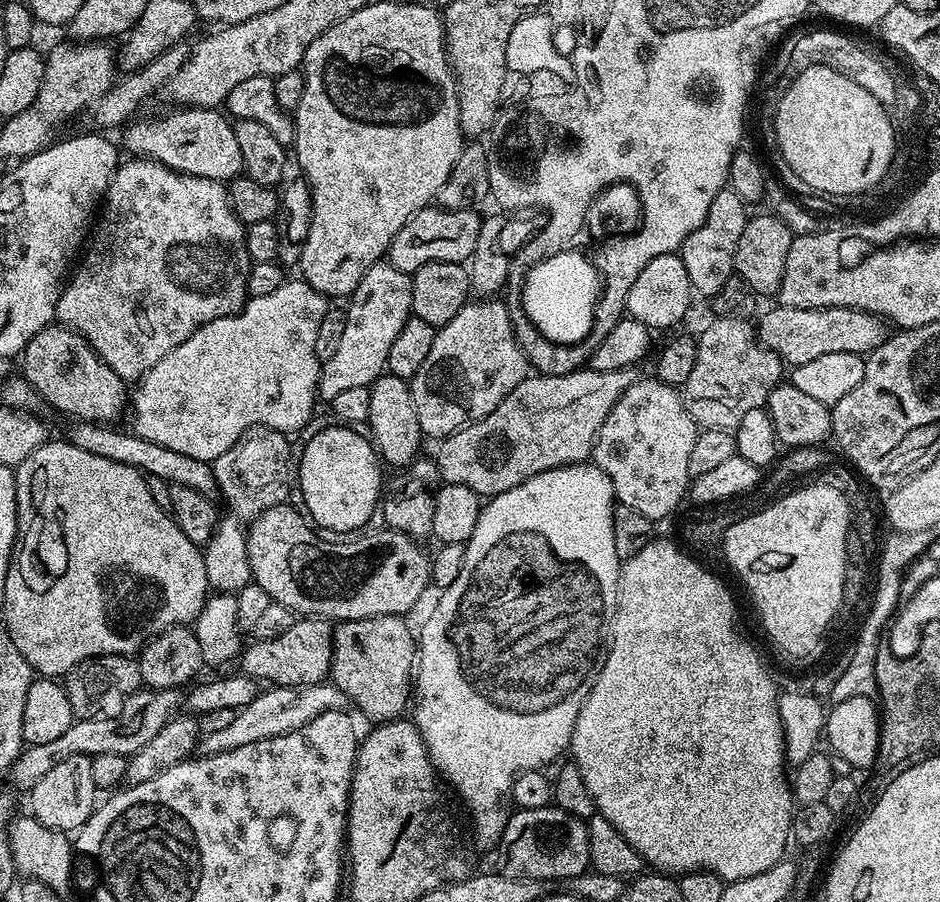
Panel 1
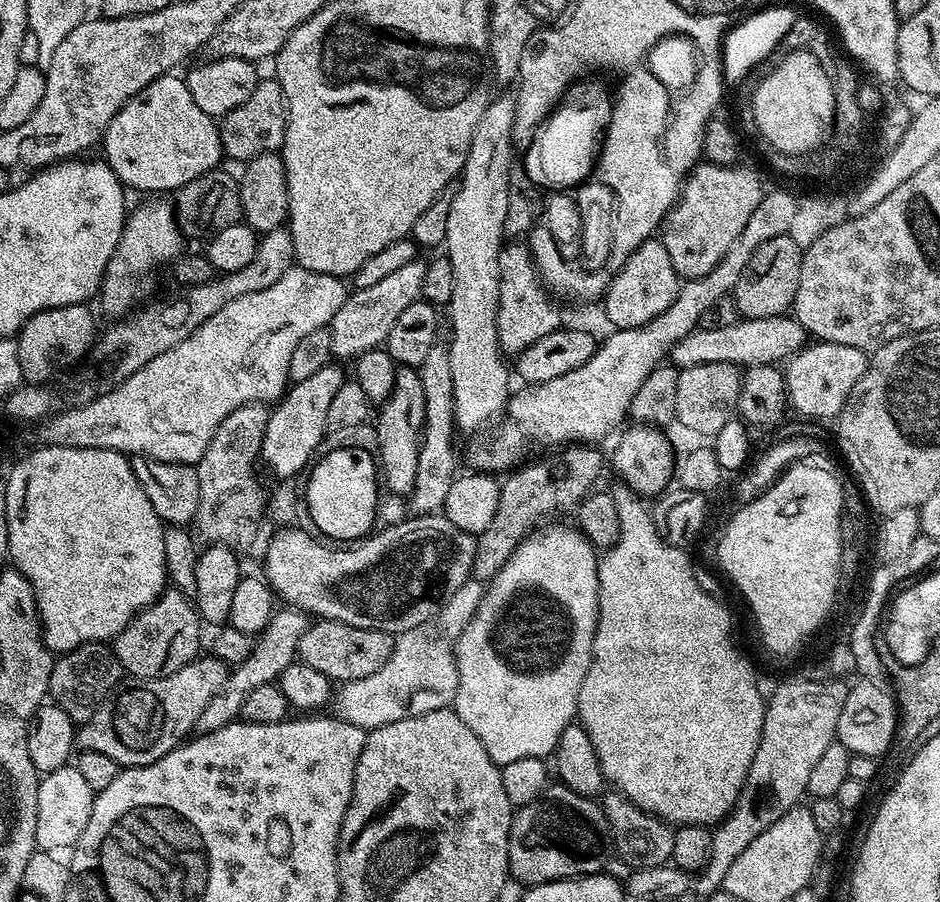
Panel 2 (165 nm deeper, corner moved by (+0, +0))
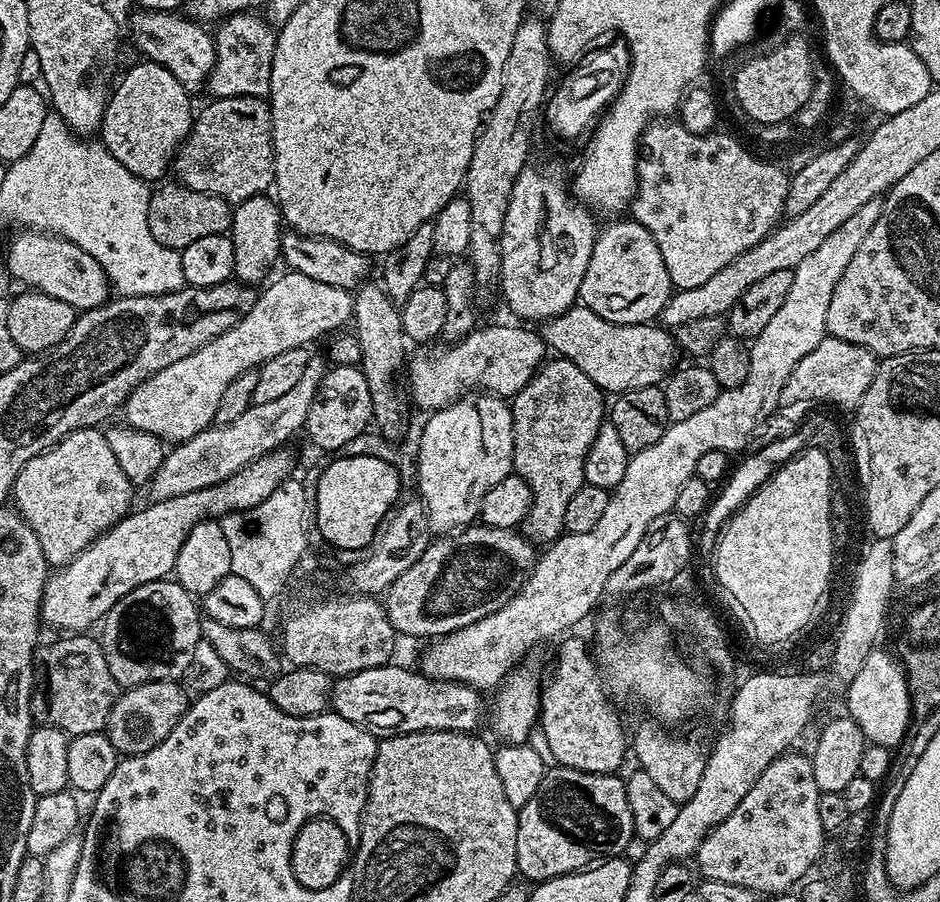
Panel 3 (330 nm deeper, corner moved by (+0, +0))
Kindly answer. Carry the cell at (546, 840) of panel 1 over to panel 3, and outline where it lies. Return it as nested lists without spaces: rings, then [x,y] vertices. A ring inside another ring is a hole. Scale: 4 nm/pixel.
[[[554,767],[545,771],[542,778],[542,786],[538,786],[538,794],[534,794],[534,798],[530,798],[530,802],[526,802],[526,806],[522,806],[518,810],[518,838],[516,839],[516,871],[521,877],[532,880],[531,882],[539,882],[541,880],[553,880],[559,876],[565,876],[571,872],[582,872],[585,868],[593,867],[597,862],[602,860],[610,860],[620,858],[625,855],[624,851],[628,848],[628,843],[634,840],[632,830],[632,815],[630,814],[630,802],[626,802],[626,786],[624,785],[625,777],[620,774],[607,772],[606,774],[590,774],[582,770],[574,770],[573,768]]]

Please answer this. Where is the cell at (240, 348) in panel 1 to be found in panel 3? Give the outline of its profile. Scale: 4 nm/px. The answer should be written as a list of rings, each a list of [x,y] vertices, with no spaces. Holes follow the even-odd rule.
[[[288,270],[285,273],[257,295],[254,306],[230,330],[206,342],[206,346],[194,350],[194,354],[170,362],[166,370],[158,370],[158,374],[139,384],[124,400],[123,423],[146,430],[146,434],[154,434],[165,442],[194,438],[194,434],[206,430],[215,421],[222,393],[238,374],[259,369],[261,364],[274,358],[274,354],[282,354],[282,350],[311,345],[311,340],[318,339],[323,332],[335,333],[340,330],[335,328],[352,320],[352,292],[326,286],[326,282],[306,278],[301,272]]]

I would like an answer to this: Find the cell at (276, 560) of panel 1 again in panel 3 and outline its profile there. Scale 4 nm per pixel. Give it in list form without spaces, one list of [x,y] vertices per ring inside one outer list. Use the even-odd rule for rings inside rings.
[[[469,526],[455,534],[441,535],[429,543],[422,558],[418,558],[406,574],[393,582],[382,600],[384,611],[401,637],[445,636],[454,630],[462,630],[462,626],[470,626],[470,622],[486,618],[486,614],[494,614],[494,610],[512,599],[520,591],[520,585],[528,579],[537,559],[538,552],[533,541],[510,528]]]

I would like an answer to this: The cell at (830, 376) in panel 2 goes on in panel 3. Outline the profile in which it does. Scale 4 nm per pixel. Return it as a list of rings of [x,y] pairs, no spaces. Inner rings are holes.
[[[825,335],[824,340],[818,342],[818,346],[814,346],[814,350],[810,350],[810,354],[806,354],[806,358],[802,358],[802,362],[798,362],[798,366],[794,366],[790,378],[786,378],[786,386],[782,386],[780,399],[785,404],[808,402],[816,406],[818,404],[831,406],[837,403],[839,406],[854,407],[862,402],[862,394],[866,394],[866,390],[870,390],[870,382],[876,373],[877,363],[877,357],[873,356],[870,350],[866,350],[862,346],[854,346],[854,342],[842,342],[838,338]]]

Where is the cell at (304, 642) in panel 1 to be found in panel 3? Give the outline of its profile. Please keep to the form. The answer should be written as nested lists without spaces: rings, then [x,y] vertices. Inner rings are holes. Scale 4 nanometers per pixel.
[[[163,680],[123,689],[110,710],[106,735],[121,757],[148,753],[174,730],[189,703],[189,693],[177,681]]]

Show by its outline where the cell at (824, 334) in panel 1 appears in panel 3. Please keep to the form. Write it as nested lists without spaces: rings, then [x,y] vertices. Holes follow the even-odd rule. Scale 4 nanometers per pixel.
[[[583,306],[567,308],[562,314],[553,316],[543,325],[544,343],[552,348],[557,357],[574,362],[590,382],[594,382],[605,394],[619,394],[630,390],[642,390],[646,386],[660,386],[668,379],[670,373],[677,367],[678,345],[675,335],[663,326],[655,323],[646,324],[615,324],[606,322],[606,318],[598,318],[594,310]]]

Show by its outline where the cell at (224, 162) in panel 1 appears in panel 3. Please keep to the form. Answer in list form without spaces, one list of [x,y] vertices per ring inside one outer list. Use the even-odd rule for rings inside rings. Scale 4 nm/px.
[[[147,58],[141,59],[141,61],[141,64],[134,65],[133,68],[130,69],[129,72],[117,82],[116,89],[114,87],[111,89],[108,97],[108,104],[104,108],[104,117],[102,118],[102,122],[100,123],[98,129],[98,136],[103,145],[108,148],[110,154],[112,154],[114,158],[116,158],[118,162],[122,164],[122,166],[126,166],[126,168],[130,170],[132,174],[147,182],[160,182],[167,177],[164,176],[167,174],[167,172],[169,175],[170,169],[173,167],[176,158],[177,150],[180,149],[184,139],[190,134],[190,130],[192,129],[192,121],[194,119],[194,107],[192,108],[192,100],[190,97],[188,97],[191,96],[189,89],[184,88],[182,86],[182,82],[178,82],[178,78],[174,78],[174,74],[170,74],[170,70],[166,70],[161,64],[156,64],[153,62],[153,60]]]

